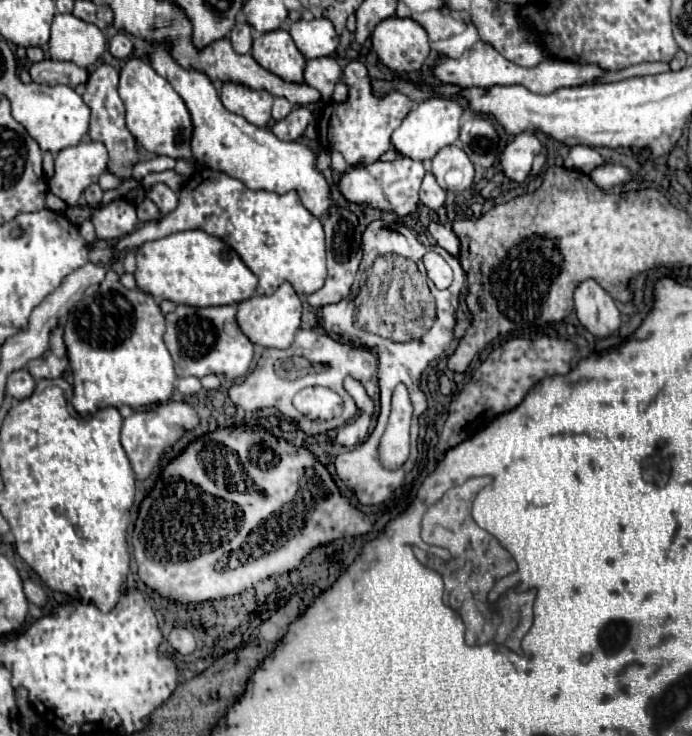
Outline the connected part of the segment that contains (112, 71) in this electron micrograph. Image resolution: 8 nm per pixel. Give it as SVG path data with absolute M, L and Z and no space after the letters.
M105 63L99 65L91 73L91 77L85 85L83 101L91 107L89 137L93 141L105 143L105 147L109 149L109 173L113 173L117 177L129 177L135 163L137 163L137 147L135 147L135 137L125 127L125 107L123 107L123 101L117 93L117 83L119 83L117 69L111 65L105 65Z

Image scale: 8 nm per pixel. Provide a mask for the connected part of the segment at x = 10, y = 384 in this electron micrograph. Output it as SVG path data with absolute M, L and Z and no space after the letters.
M19 369L7 379L7 395L15 399L27 399L35 389L35 381L27 369Z

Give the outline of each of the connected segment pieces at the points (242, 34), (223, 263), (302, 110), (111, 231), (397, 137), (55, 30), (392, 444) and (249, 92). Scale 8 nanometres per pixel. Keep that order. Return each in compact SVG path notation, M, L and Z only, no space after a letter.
M237 23L229 33L231 45L237 53L249 53L253 45L253 31L249 23Z
M181 231L169 237L149 241L137 251L137 287L157 299L169 299L173 303L193 305L193 307L213 307L213 305L237 305L255 295L257 277L253 271L239 259L239 255L217 237L209 237L205 231Z
M295 107L285 119L277 121L271 131L281 141L297 141L303 135L305 127L309 123L313 123L313 121L315 121L315 117L313 117L313 111L311 109L307 109L307 107Z
M115 199L101 211L93 215L93 225L97 231L97 239L115 241L119 237L129 235L137 229L137 213L135 207L127 199Z
M429 97L425 101L421 101L419 105L415 105L411 109L411 113L403 119L403 123L395 129L391 141L393 147L405 155L405 157L413 157L415 161L423 161L423 159L431 159L435 157L435 153L447 145L453 145L459 139L459 121L463 115L463 107L461 103L457 103L455 99L445 99L445 97Z
M57 13L51 25L49 59L71 61L89 69L105 51L105 35L93 23L81 21L71 13Z
M399 385L393 397L393 409L387 431L379 441L379 461L385 469L399 469L409 457L409 423L411 423L411 399L405 385Z
M223 83L221 89L221 101L223 105L235 113L245 117L249 123L265 127L271 121L271 105L273 95L269 91L255 91L241 83Z

